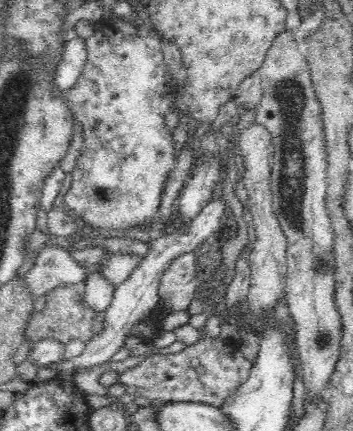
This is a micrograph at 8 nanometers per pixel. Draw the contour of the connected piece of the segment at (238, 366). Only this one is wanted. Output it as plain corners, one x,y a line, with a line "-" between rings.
205,312
190,316
189,324
197,329
199,342
186,346
177,353
152,354
146,357
138,365
124,371
115,385
122,383
126,386
125,393
151,400
207,403
221,407
226,397
248,380
253,363
239,349
231,348
229,343
225,344
218,337
204,335
203,327
206,323

